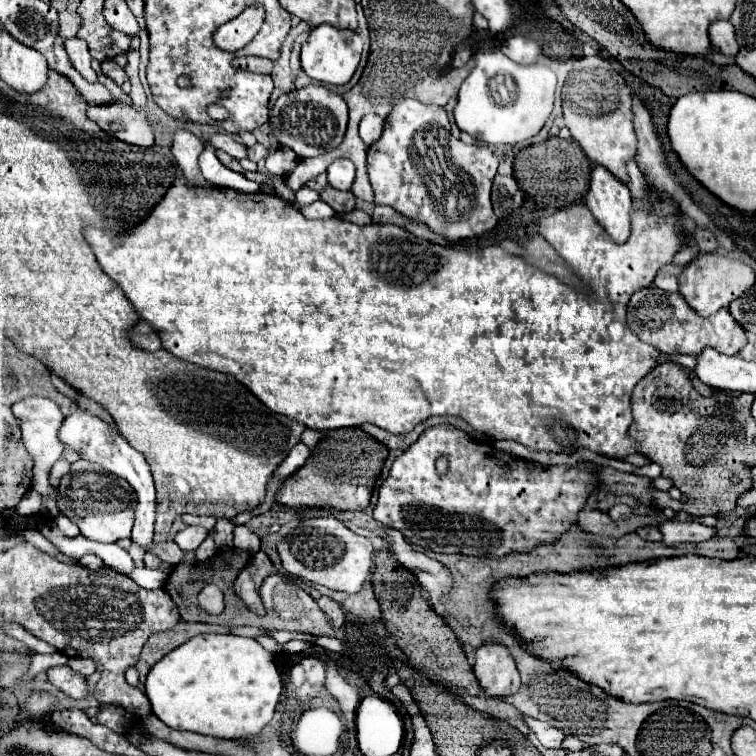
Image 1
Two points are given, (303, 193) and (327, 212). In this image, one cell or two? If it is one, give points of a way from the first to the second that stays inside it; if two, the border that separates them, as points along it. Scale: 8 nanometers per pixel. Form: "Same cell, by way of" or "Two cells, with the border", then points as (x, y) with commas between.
Two cells, with the border (296, 201), (298, 202), (298, 204), (301, 204), (302, 206), (307, 206), (308, 204), (312, 204), (312, 202), (317, 202), (319, 199)

